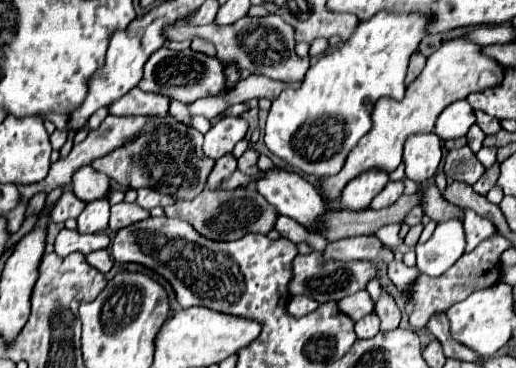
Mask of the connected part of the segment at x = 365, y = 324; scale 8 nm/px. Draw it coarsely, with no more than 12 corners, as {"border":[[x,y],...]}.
{"border":[[376,313],[356,321],[356,335],[370,339],[380,331]]}

